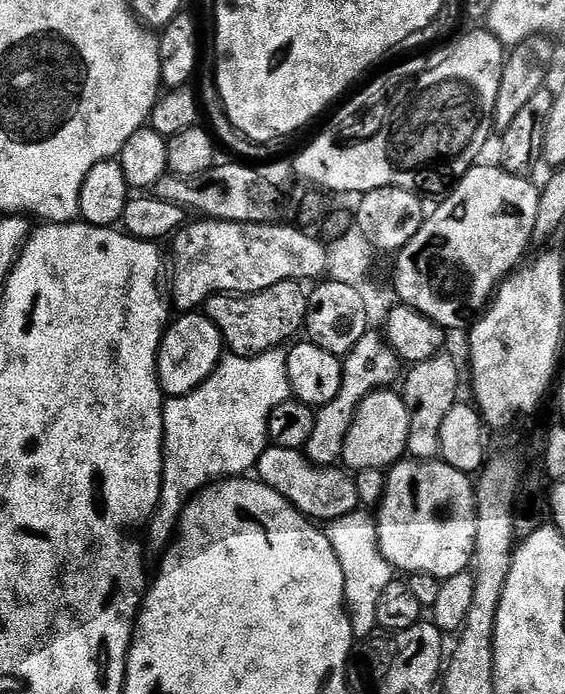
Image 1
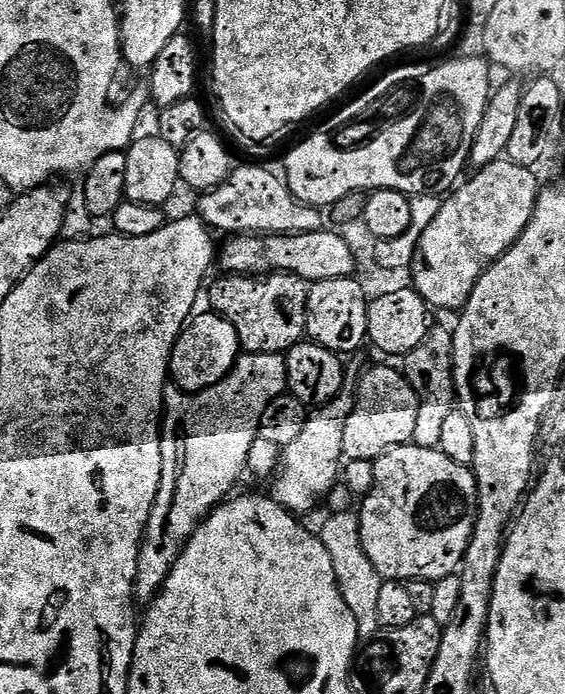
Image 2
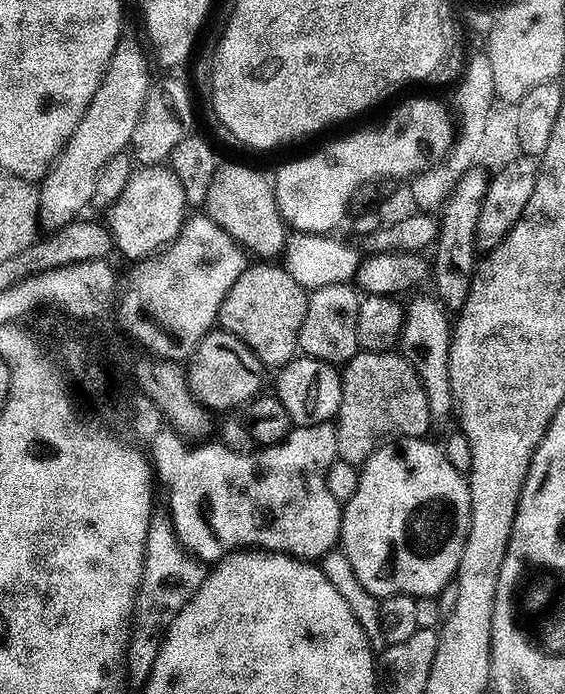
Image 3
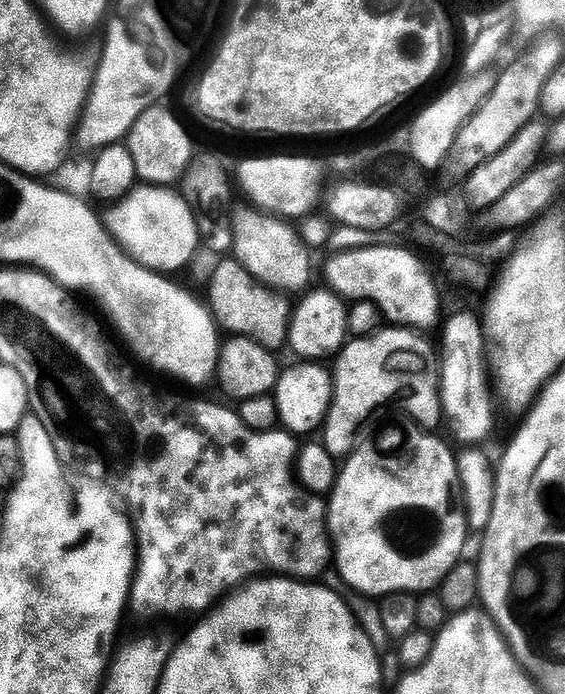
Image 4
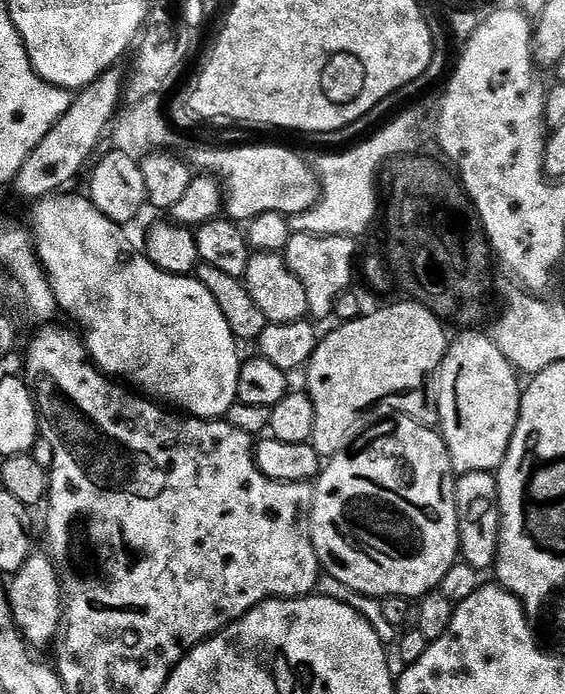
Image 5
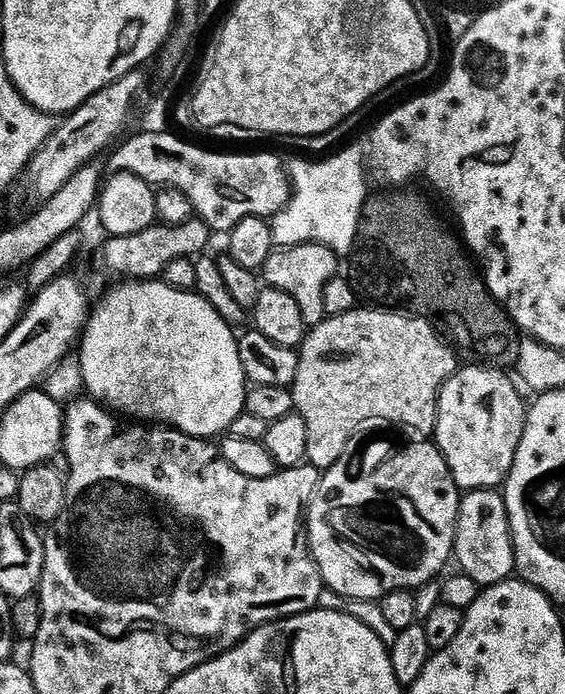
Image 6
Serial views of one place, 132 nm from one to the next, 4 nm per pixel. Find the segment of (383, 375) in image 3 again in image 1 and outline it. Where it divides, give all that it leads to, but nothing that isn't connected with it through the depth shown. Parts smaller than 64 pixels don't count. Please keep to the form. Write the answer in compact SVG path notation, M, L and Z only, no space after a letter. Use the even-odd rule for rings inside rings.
M396 390L372 392L358 406L354 422L346 434L342 464L353 473L388 470L405 459L410 434L410 414L403 395Z

